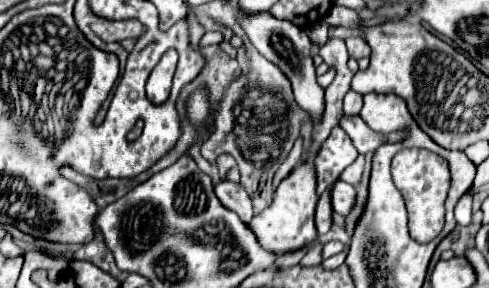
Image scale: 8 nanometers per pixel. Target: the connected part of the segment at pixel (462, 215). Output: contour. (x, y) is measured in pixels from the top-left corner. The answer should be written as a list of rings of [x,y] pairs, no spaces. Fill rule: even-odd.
[[[466,193],[460,199],[460,203],[456,205],[454,213],[456,213],[456,221],[460,225],[470,225],[470,221],[472,221],[472,195],[470,193]]]

